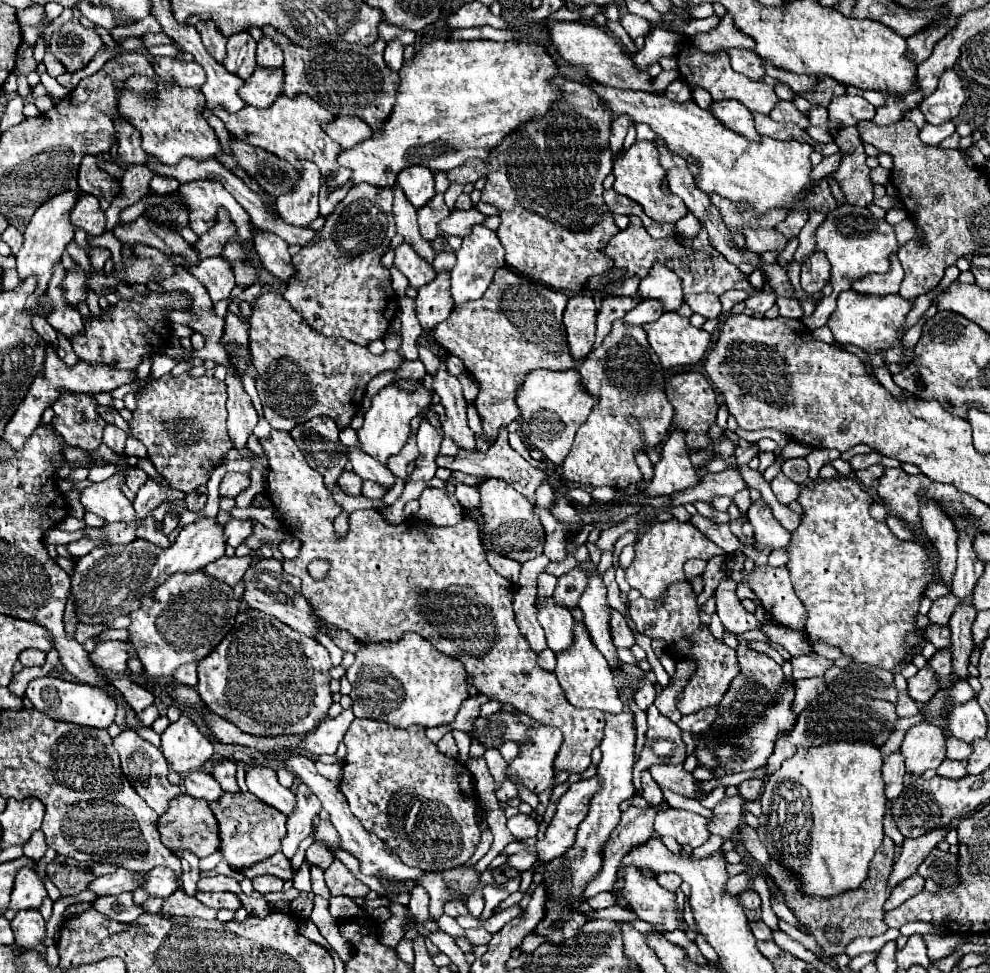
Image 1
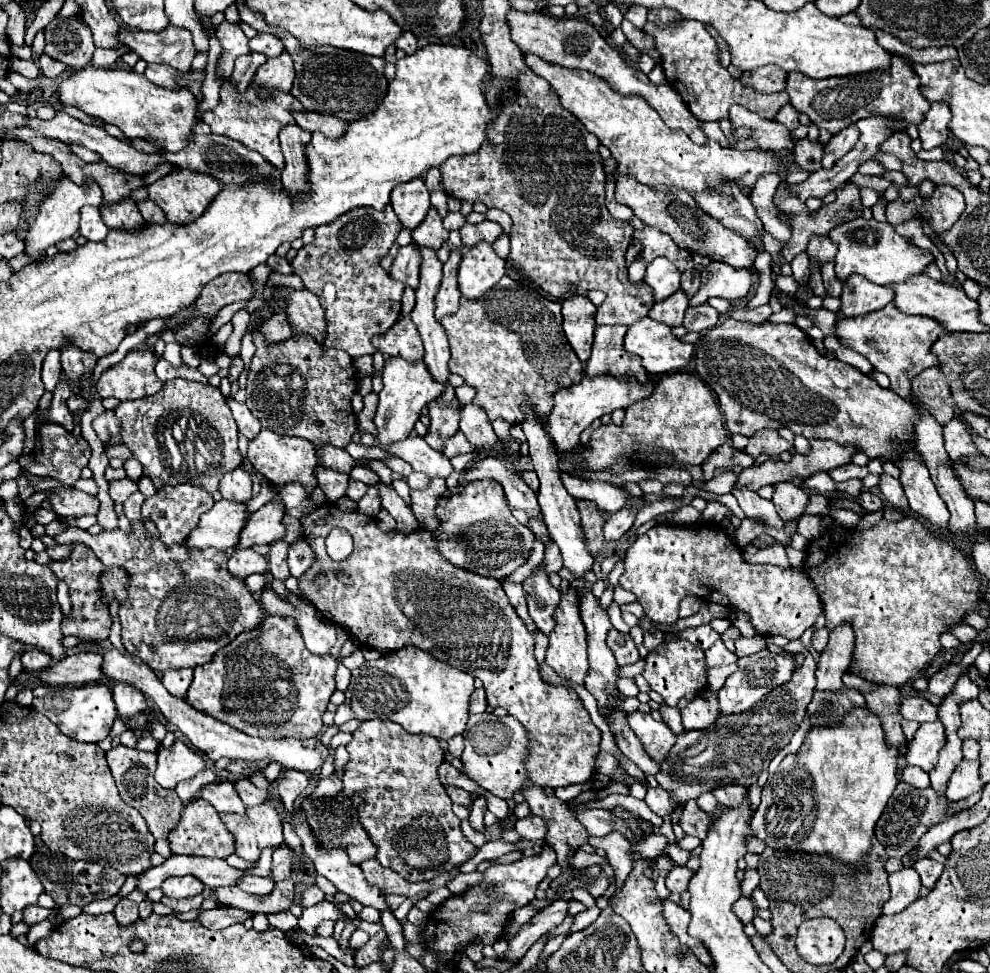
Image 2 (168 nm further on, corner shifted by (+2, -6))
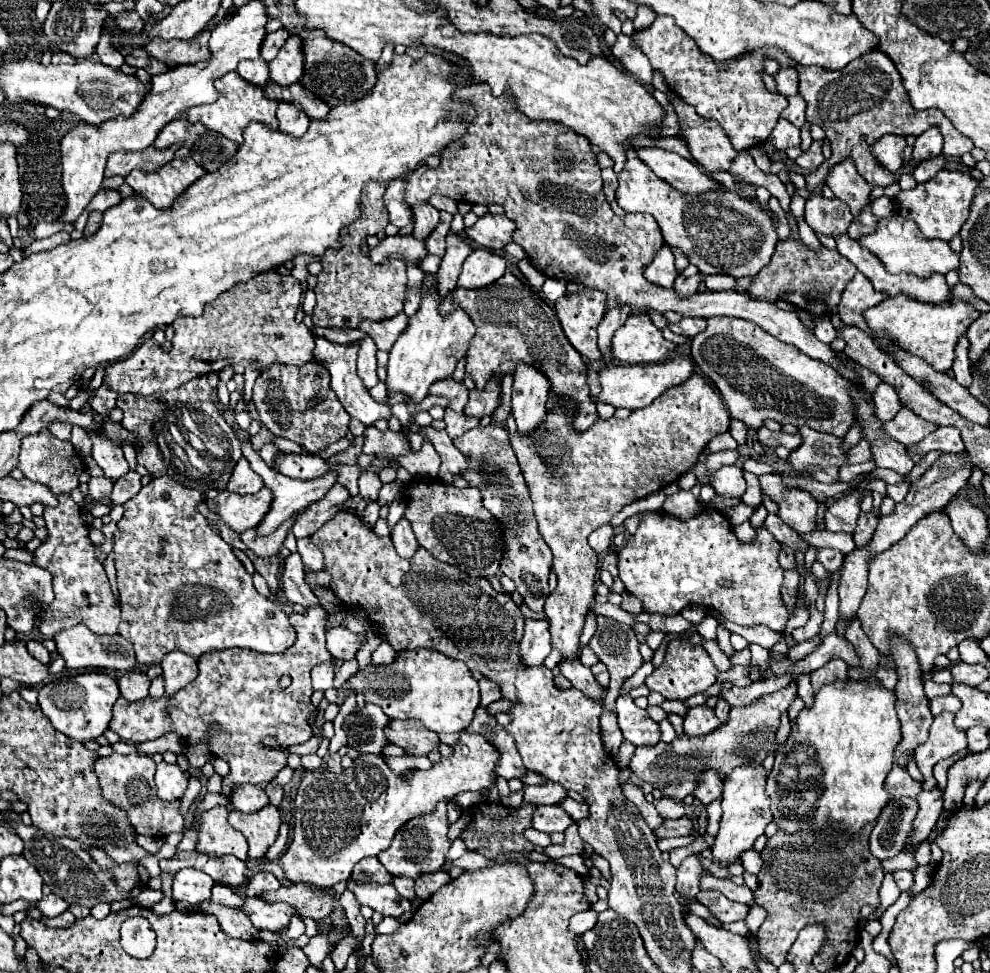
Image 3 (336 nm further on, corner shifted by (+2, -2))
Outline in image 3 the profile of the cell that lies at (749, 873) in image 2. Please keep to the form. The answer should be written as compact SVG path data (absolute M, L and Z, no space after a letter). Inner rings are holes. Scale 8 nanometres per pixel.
M754 849L744 851L744 853L740 855L740 861L742 861L742 867L744 867L746 871L750 871L752 875L758 875L758 871L760 871L760 867L762 867L762 857L760 857L758 851L754 851Z

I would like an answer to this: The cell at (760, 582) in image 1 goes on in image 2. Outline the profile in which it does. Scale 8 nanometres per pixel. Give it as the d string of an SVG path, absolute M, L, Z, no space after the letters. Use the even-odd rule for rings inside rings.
M662 523L652 527L628 547L620 585L632 591L644 607L644 613L660 625L678 621L678 605L686 595L748 611L754 629L762 635L782 635L790 641L798 639L822 613L816 591L808 587L802 569L746 563L738 545L720 529L712 531Z

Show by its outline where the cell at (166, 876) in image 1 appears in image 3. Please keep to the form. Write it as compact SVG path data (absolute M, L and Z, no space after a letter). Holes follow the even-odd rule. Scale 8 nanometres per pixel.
M180 869L174 875L174 899L186 901L190 905L200 905L210 899L210 889L214 881L196 869Z

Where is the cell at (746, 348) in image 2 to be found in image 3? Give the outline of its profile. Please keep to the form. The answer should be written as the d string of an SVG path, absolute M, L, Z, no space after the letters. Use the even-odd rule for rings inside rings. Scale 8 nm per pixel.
M708 317L704 333L692 339L690 349L700 373L718 387L730 415L744 421L748 429L760 429L766 419L776 419L844 437L854 425L850 399L854 385L830 365L810 359L798 347L778 341L752 321Z

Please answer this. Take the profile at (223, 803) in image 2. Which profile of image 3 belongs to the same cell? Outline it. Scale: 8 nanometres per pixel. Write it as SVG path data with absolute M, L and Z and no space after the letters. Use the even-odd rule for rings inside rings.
M252 783L236 787L236 795L230 795L230 801L232 801L234 809L238 809L242 813L260 811L262 807L266 807L270 803L264 787L258 787Z

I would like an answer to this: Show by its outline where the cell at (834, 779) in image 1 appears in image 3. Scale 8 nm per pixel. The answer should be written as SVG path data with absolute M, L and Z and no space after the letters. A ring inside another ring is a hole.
M836 679L834 683L830 685L824 685L816 697L814 697L814 703L810 707L804 707L800 711L800 715L796 717L796 727L790 729L790 735L788 735L788 741L778 749L776 753L776 761L774 761L774 767L768 775L768 785L766 785L766 791L768 791L768 797L772 801L772 813L774 813L774 823L788 831L788 833L796 833L796 831L804 831L808 827L824 827L826 823L840 823L842 827L846 827L848 831L860 831L866 823L874 821L882 807L888 803L888 793L886 793L886 777L892 769L892 751L896 747L896 743L900 741L900 719L896 715L896 693L890 691L890 689L884 689L876 683L864 683L864 681L854 681L854 679Z

